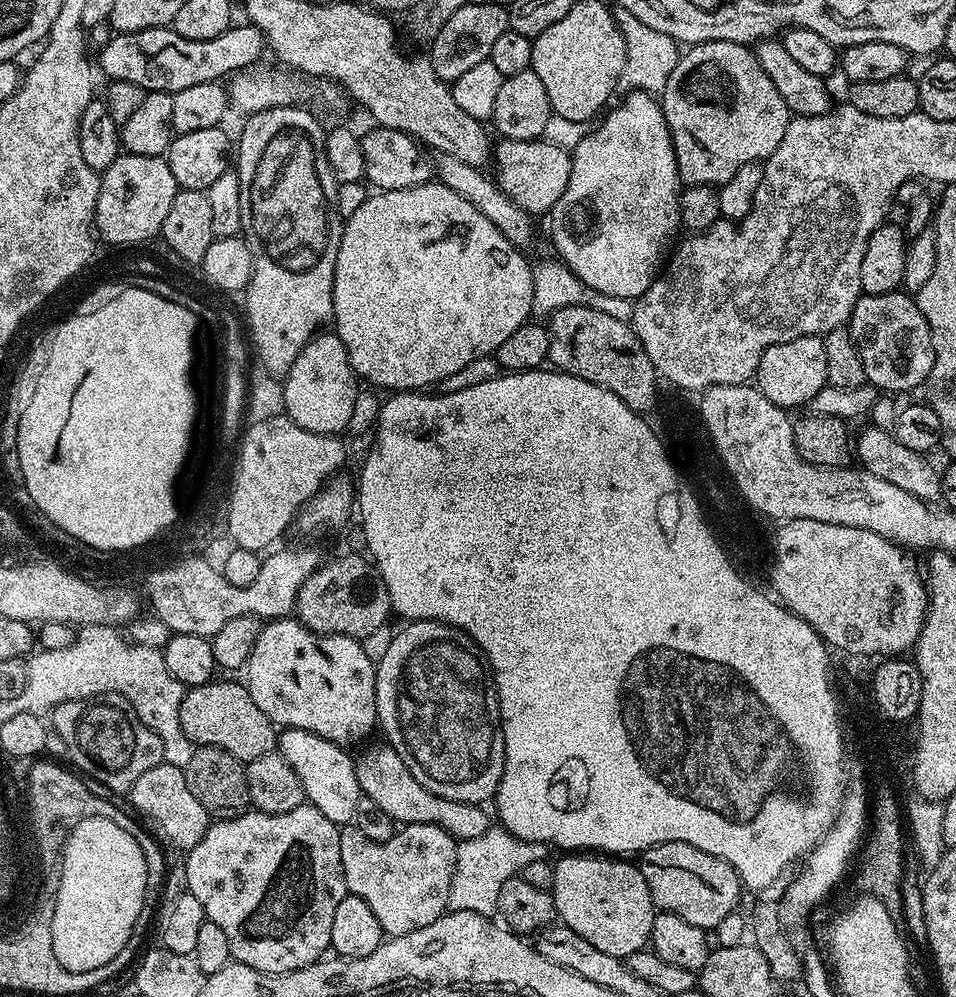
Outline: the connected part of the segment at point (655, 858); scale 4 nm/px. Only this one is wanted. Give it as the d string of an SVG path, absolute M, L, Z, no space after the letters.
M666 842L645 848L638 856L638 867L646 886L650 886L650 898L657 909L678 914L690 926L715 930L726 914L737 911L740 905L742 885L740 875L722 858L698 850L686 842Z

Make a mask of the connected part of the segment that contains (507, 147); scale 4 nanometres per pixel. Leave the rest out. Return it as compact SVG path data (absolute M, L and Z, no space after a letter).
M501 139L494 148L494 163L500 167L498 183L500 189L522 210L533 214L548 214L558 198L566 192L572 173L572 158L569 149L559 148L544 139Z

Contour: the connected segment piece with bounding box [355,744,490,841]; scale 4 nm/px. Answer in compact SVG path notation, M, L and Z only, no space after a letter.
M381 744L366 751L356 761L356 773L361 793L377 803L396 823L405 824L439 824L457 841L469 841L478 838L490 827L490 820L481 805L454 802L443 799L426 790L402 762L401 756L391 745Z

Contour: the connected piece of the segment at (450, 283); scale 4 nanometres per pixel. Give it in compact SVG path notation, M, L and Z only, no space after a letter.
M429 182L427 184L419 184L413 188L406 190L390 190L389 192L377 191L375 194L369 195L366 202L362 202L362 206L358 206L358 210L354 210L354 214L350 214L344 220L344 233L340 235L340 245L338 246L338 258L336 259L336 269L334 270L334 294L332 295L332 320L334 321L334 331L336 336L342 342L342 346L346 346L346 354L350 358L350 366L357 374L361 381L369 380L369 385L380 388L392 388L393 393L406 392L409 390L427 389L427 384L439 386L446 378L450 378L450 374L458 374L458 370L462 370L462 366L467 366L469 362L474 362L474 358L482 358L495 354L498 346L502 346L502 342L506 342L506 338L510 338L510 334L514 334L514 330L518 330L518 326L529 323L530 317L533 315L532 299L534 298L534 278L532 277L533 265L528 264L528 260L522 254L521 249L515 248L510 241L504 237L494 226L494 222L490 222L490 218L486 218L486 214L482 214L474 206L470 206L470 202L466 202L466 198L462 198L458 194L454 194L454 190L450 190L445 184L439 182Z

